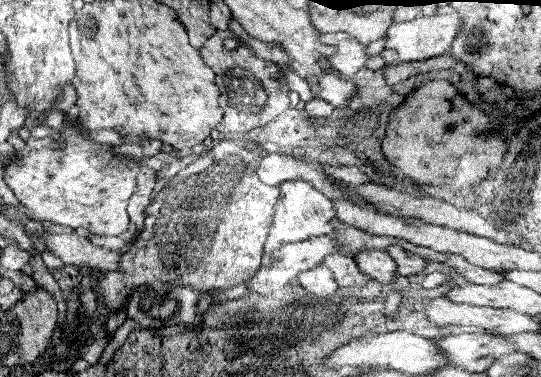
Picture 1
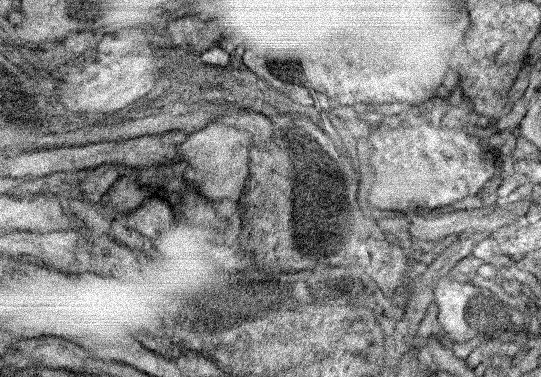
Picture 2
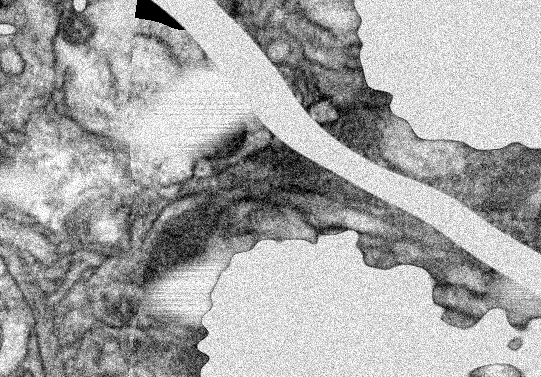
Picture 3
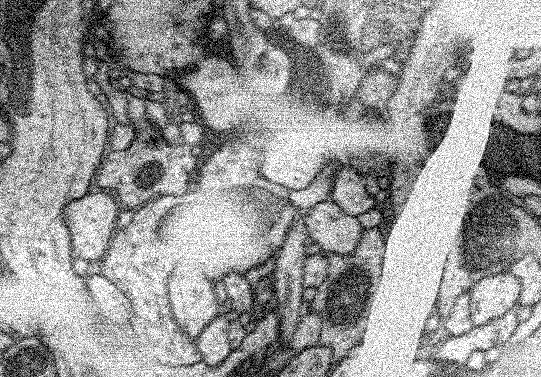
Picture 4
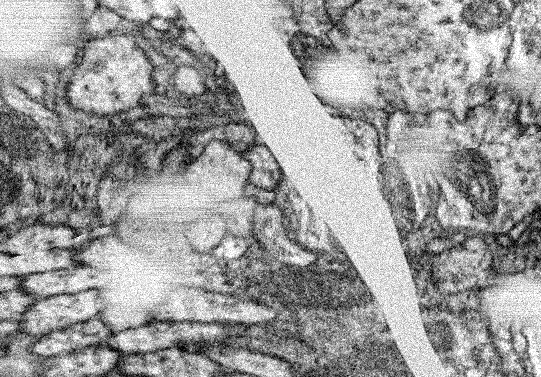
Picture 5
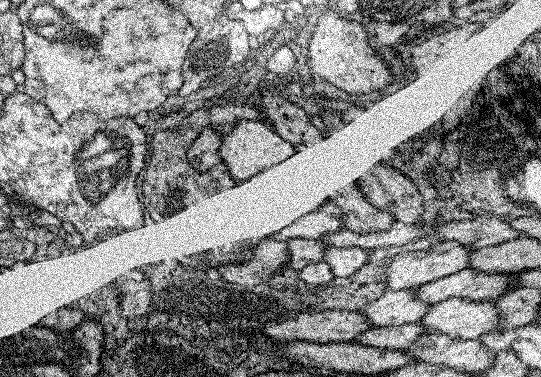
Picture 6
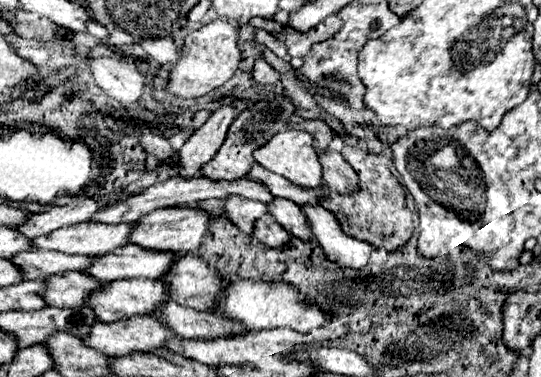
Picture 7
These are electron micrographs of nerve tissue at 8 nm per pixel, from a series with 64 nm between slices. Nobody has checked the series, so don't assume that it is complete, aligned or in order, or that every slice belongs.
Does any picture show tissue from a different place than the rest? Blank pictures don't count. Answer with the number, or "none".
4

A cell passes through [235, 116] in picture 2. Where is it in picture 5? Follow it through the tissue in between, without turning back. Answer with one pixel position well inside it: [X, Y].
[265, 171]

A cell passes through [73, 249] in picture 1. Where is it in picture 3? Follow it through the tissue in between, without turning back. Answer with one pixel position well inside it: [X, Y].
[23, 238]

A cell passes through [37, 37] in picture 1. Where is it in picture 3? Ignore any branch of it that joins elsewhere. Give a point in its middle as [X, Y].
[29, 23]

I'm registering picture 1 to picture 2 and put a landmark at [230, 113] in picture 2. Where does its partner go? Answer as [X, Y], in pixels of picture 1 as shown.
[294, 165]

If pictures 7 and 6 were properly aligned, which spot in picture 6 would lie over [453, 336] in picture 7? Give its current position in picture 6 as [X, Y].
[144, 363]

